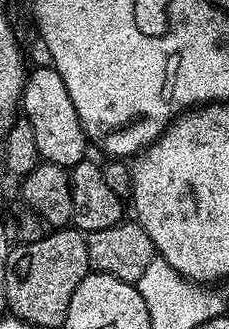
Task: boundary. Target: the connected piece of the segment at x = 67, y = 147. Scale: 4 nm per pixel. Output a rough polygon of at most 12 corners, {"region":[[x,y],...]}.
{"region":[[53,66],[27,73],[20,110],[41,161],[71,168],[88,139]]}

